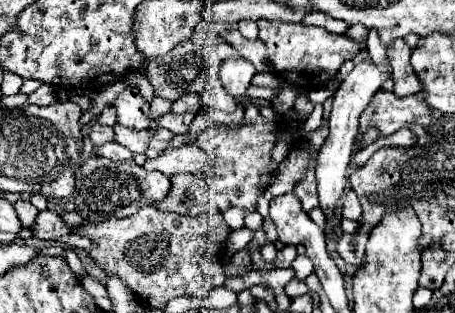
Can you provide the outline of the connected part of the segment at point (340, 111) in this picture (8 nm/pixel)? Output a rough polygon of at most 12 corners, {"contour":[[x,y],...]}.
{"contour":[[358,63],[334,95],[316,179],[330,215],[344,195],[360,115],[388,79]]}

